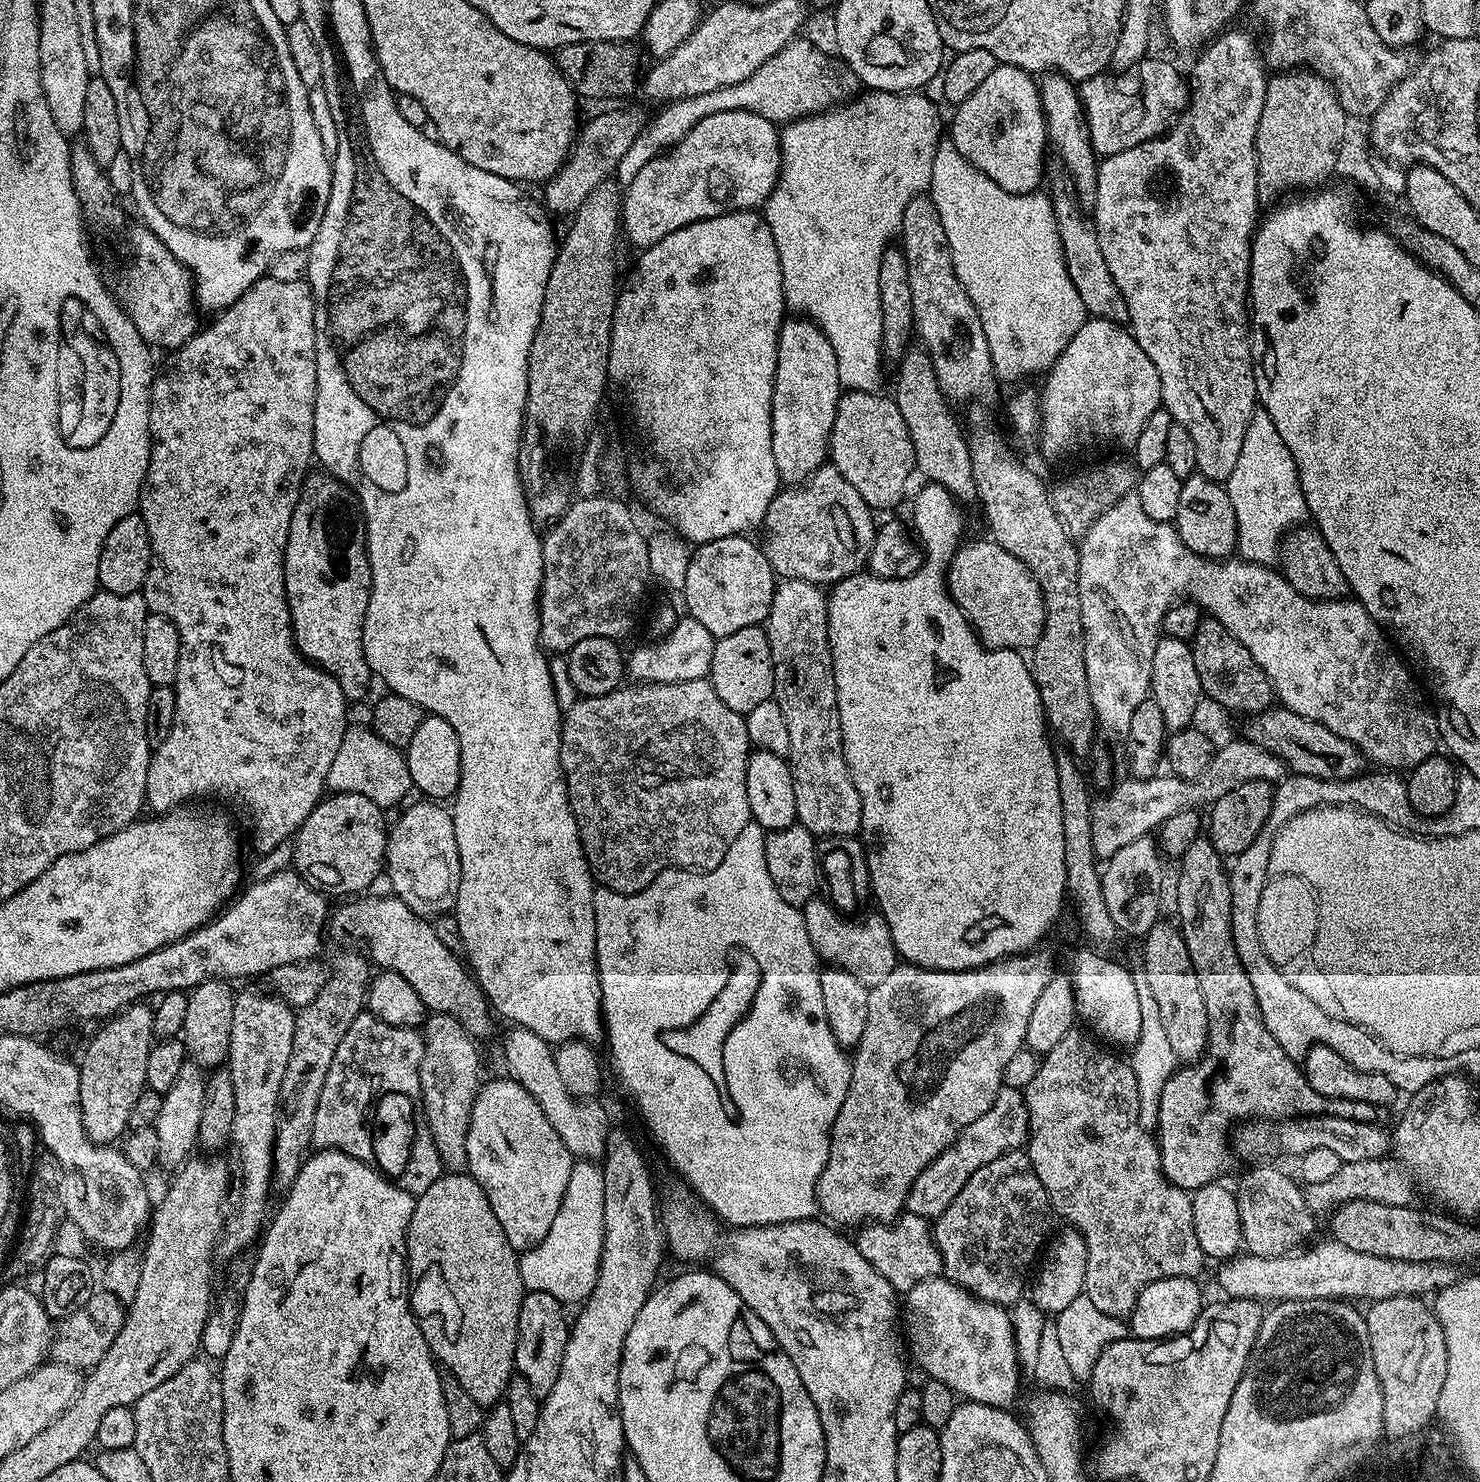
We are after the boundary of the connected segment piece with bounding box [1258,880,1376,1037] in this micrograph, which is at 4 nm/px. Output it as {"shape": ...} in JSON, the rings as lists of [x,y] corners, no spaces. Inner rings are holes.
{"shape":[[[1276,880],[1276,884],[1265,882],[1262,898],[1258,902],[1258,938],[1270,962],[1283,974],[1286,982],[1302,990],[1310,1002],[1322,1006],[1332,1020],[1350,1022],[1350,1026],[1376,1037],[1373,1028],[1361,1026],[1360,1020],[1350,1018],[1350,1009],[1344,1008],[1344,1000],[1340,1000],[1340,996],[1336,996],[1336,992],[1324,984],[1324,976],[1316,972],[1316,964],[1312,964],[1312,932],[1316,932],[1316,908],[1312,908],[1312,896],[1308,896],[1308,888],[1304,888],[1300,880]]]}

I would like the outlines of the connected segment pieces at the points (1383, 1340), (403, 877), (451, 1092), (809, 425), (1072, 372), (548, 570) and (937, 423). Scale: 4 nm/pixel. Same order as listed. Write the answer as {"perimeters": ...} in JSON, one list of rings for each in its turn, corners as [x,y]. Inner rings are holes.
{"perimeters":[[[[1395,1296],[1385,1300],[1374,1300],[1367,1305],[1366,1319],[1370,1354],[1374,1358],[1374,1370],[1384,1395],[1384,1431],[1392,1436],[1412,1436],[1428,1423],[1437,1419],[1440,1411],[1440,1395],[1446,1382],[1446,1338],[1435,1311],[1424,1305],[1423,1299],[1414,1296]]],[[[427,798],[412,804],[391,825],[388,834],[386,880],[392,883],[391,891],[410,910],[425,918],[451,913],[456,906],[460,885],[460,859],[458,842],[454,834],[451,811],[443,803]]],[[[432,1014],[422,1025],[424,1053],[420,1067],[420,1085],[424,1099],[424,1117],[430,1126],[434,1146],[438,1146],[440,1167],[445,1173],[460,1174],[468,1167],[466,1134],[470,1110],[482,1083],[477,1041],[452,1016]]],[[[807,318],[785,319],[780,325],[772,395],[773,460],[785,485],[803,484],[829,459],[828,443],[841,395],[838,358],[824,331]]],[[[1091,317],[1083,321],[1045,379],[1040,390],[1038,441],[1048,458],[1064,458],[1110,446],[1131,449],[1146,419],[1163,403],[1161,379],[1154,364],[1131,331],[1115,320]]],[[[588,494],[573,499],[563,516],[543,537],[544,573],[540,587],[540,647],[545,653],[567,654],[582,638],[610,638],[617,642],[632,628],[644,587],[650,581],[647,562],[648,540],[640,533],[632,512],[612,496]]],[[[923,350],[912,351],[905,351],[895,365],[897,368],[894,399],[898,410],[902,410],[906,430],[910,430],[910,442],[914,442],[915,471],[919,475],[921,472],[925,481],[941,484],[957,501],[975,501],[976,483],[965,429],[961,421],[960,424],[956,421],[956,416],[952,413],[953,405],[938,386],[932,359]]]]}

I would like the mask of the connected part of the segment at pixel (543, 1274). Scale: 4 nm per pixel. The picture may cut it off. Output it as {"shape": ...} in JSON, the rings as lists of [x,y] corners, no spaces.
{"shape":[[[590,1160],[573,1163],[562,1206],[558,1206],[558,1215],[554,1217],[546,1238],[542,1238],[539,1246],[528,1249],[519,1257],[525,1289],[551,1294],[565,1306],[583,1305],[594,1290],[600,1264],[574,1264],[572,1256],[580,1256],[580,1248],[574,1248],[576,1240],[596,1240],[597,1254],[598,1248],[604,1245],[604,1173]]]}

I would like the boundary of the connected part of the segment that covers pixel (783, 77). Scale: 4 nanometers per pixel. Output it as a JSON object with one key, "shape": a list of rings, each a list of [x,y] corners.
{"shape":[[[797,38],[790,41],[774,58],[762,62],[746,82],[738,82],[734,86],[726,86],[722,90],[710,90],[710,94],[698,94],[694,98],[673,100],[659,109],[656,117],[647,121],[639,138],[622,154],[622,162],[618,162],[614,173],[621,185],[627,186],[632,177],[646,166],[654,157],[661,155],[679,142],[683,136],[702,118],[710,118],[710,114],[718,114],[735,108],[745,108],[747,112],[762,114],[762,118],[773,122],[800,120],[804,116],[814,116],[818,112],[827,112],[829,108],[839,105],[849,95],[847,75],[840,76],[832,60],[820,48],[815,48],[808,40]]]}

